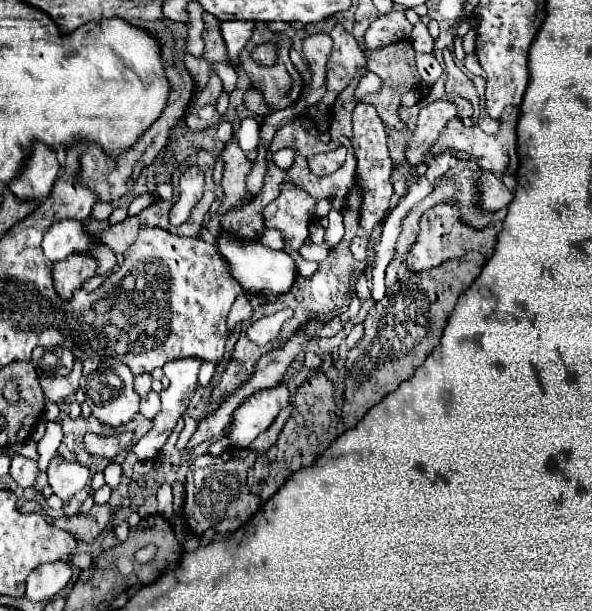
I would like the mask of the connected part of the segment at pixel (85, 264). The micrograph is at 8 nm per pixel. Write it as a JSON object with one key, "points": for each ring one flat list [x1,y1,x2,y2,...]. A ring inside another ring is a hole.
{"points":[[89,254,67,256,67,260,57,262,53,266,55,290,61,300,71,300,73,292,81,288,81,284,97,274,97,262]]}

